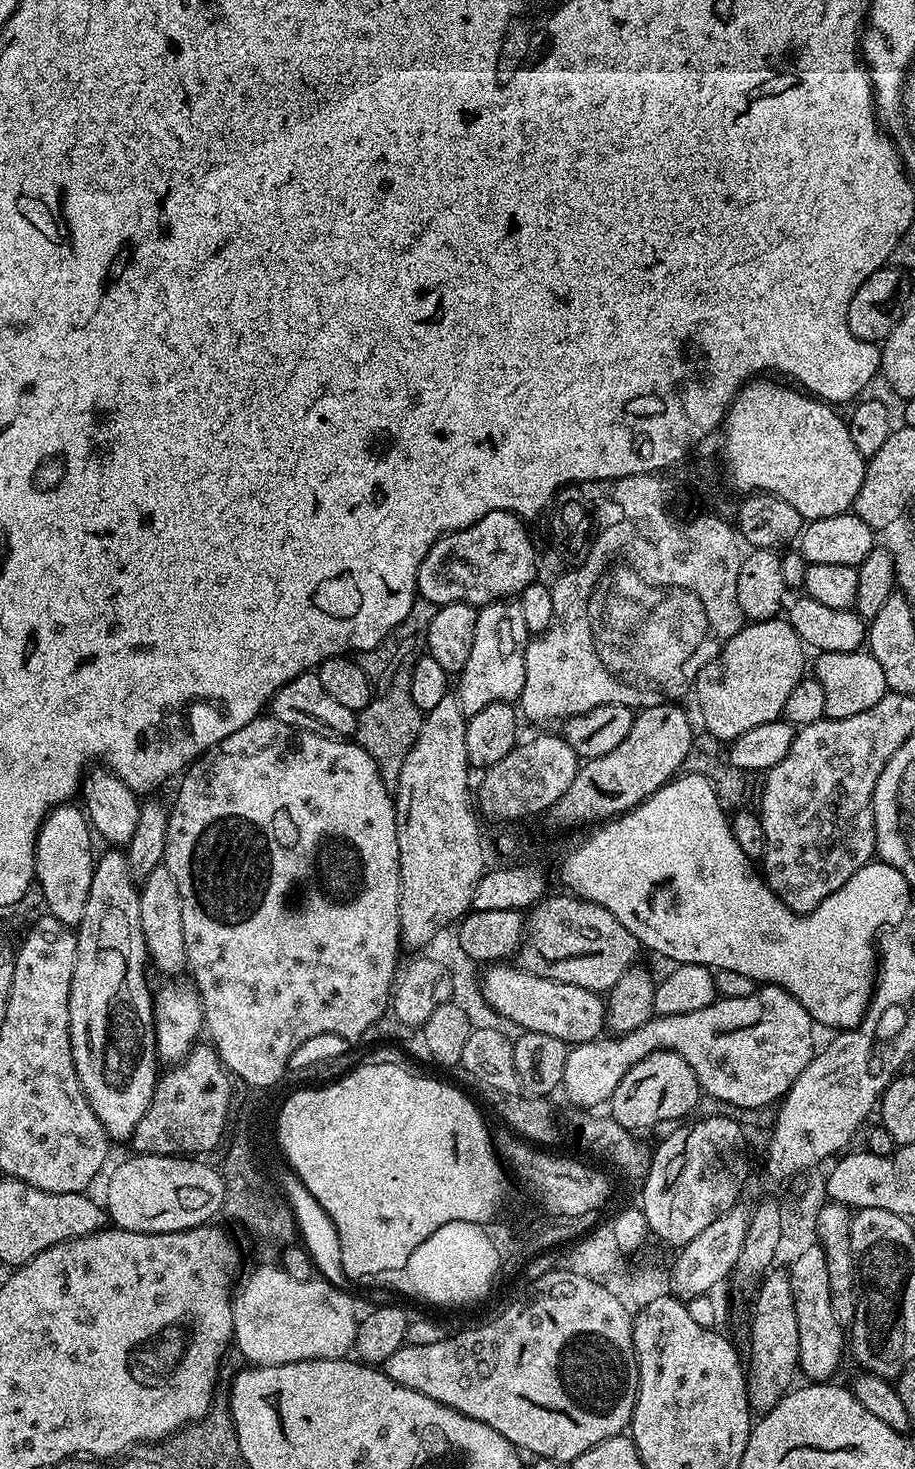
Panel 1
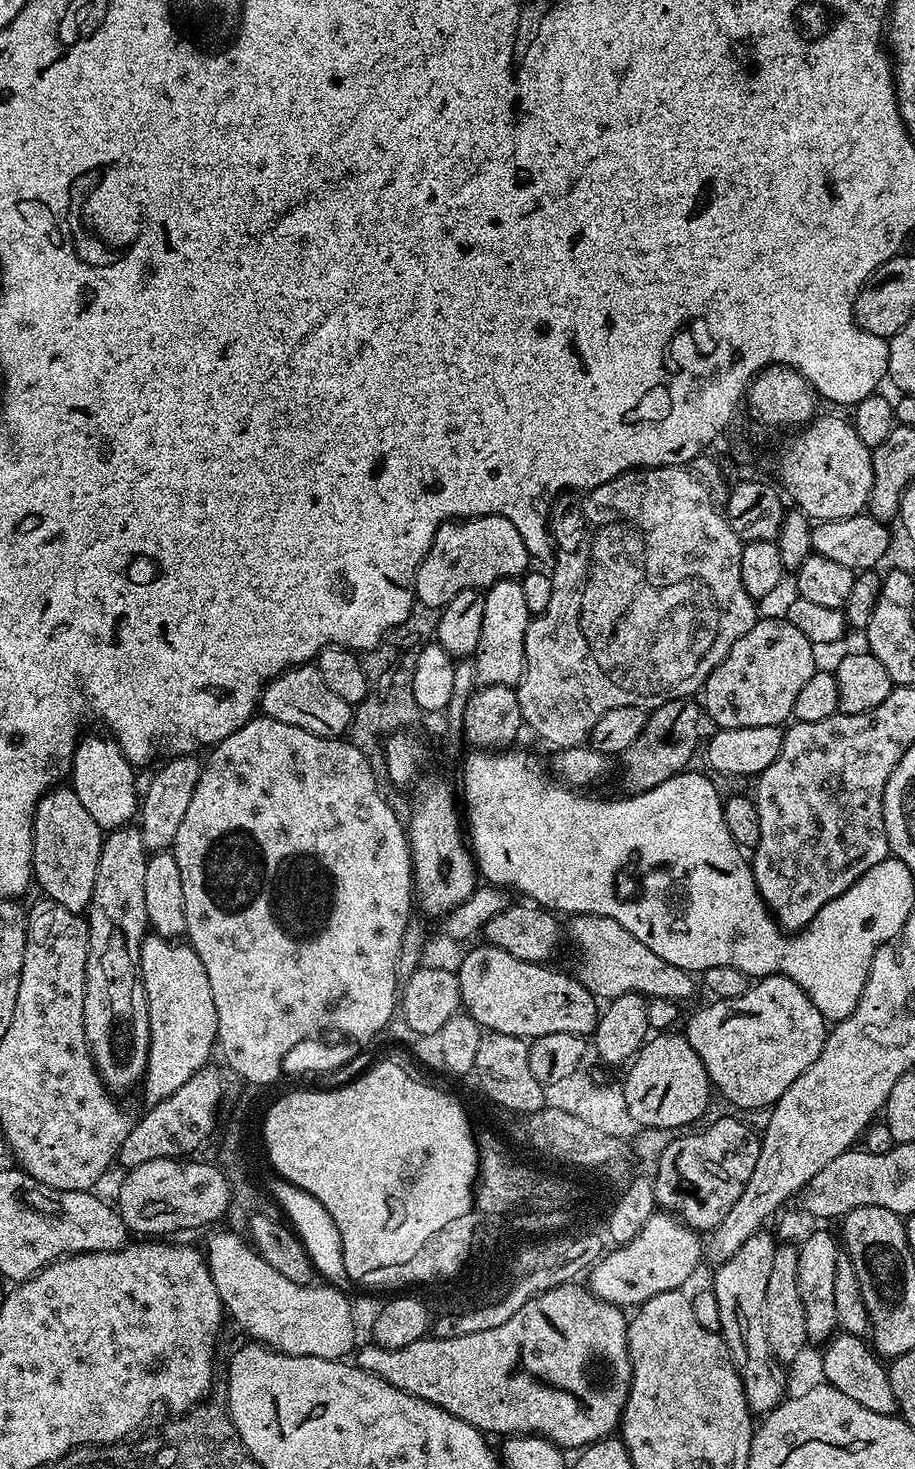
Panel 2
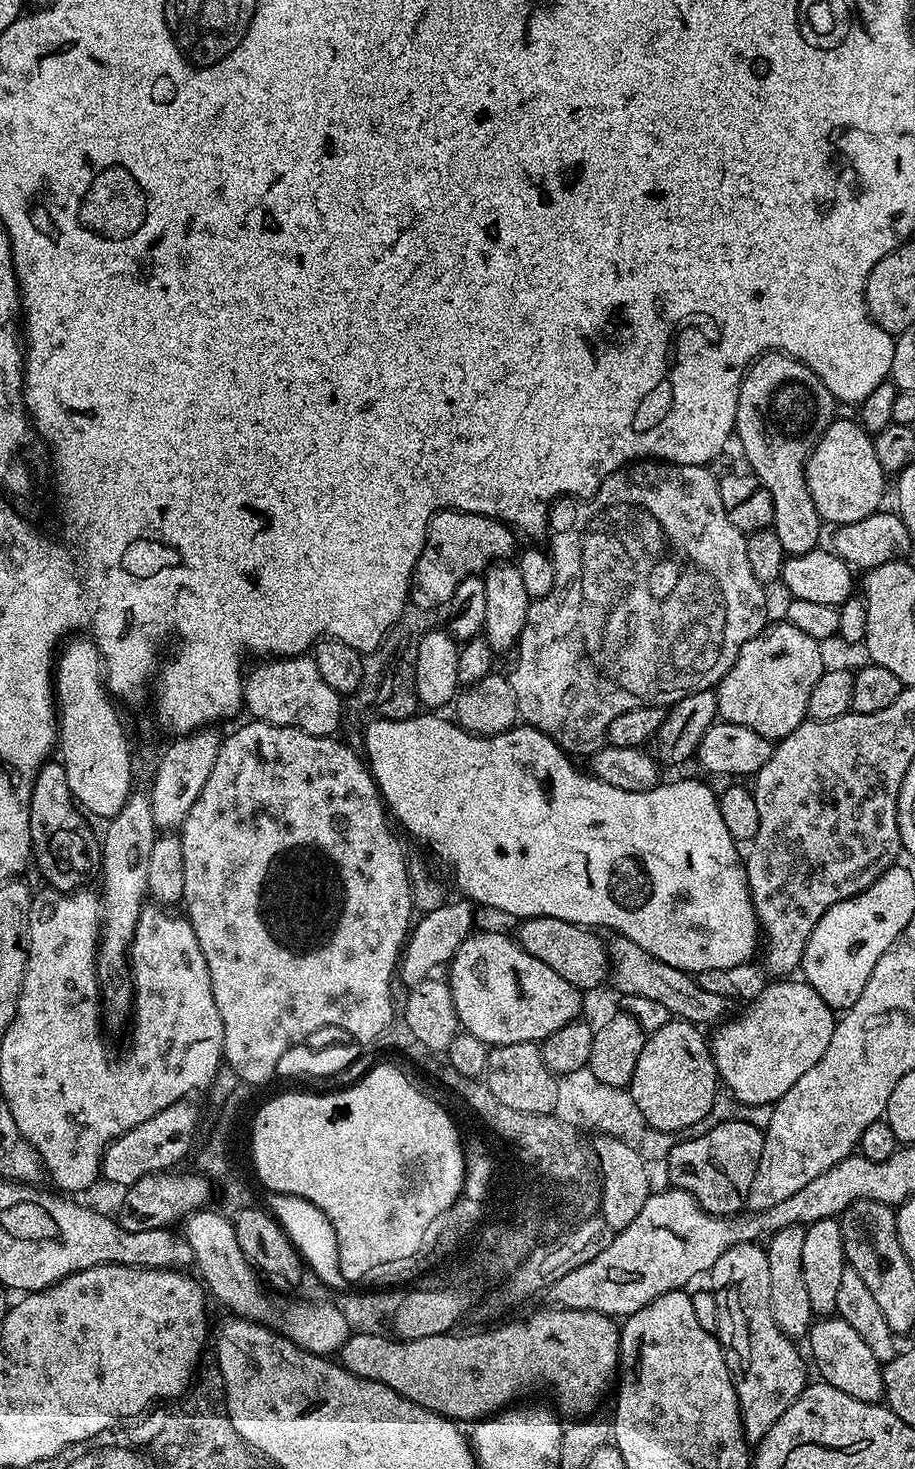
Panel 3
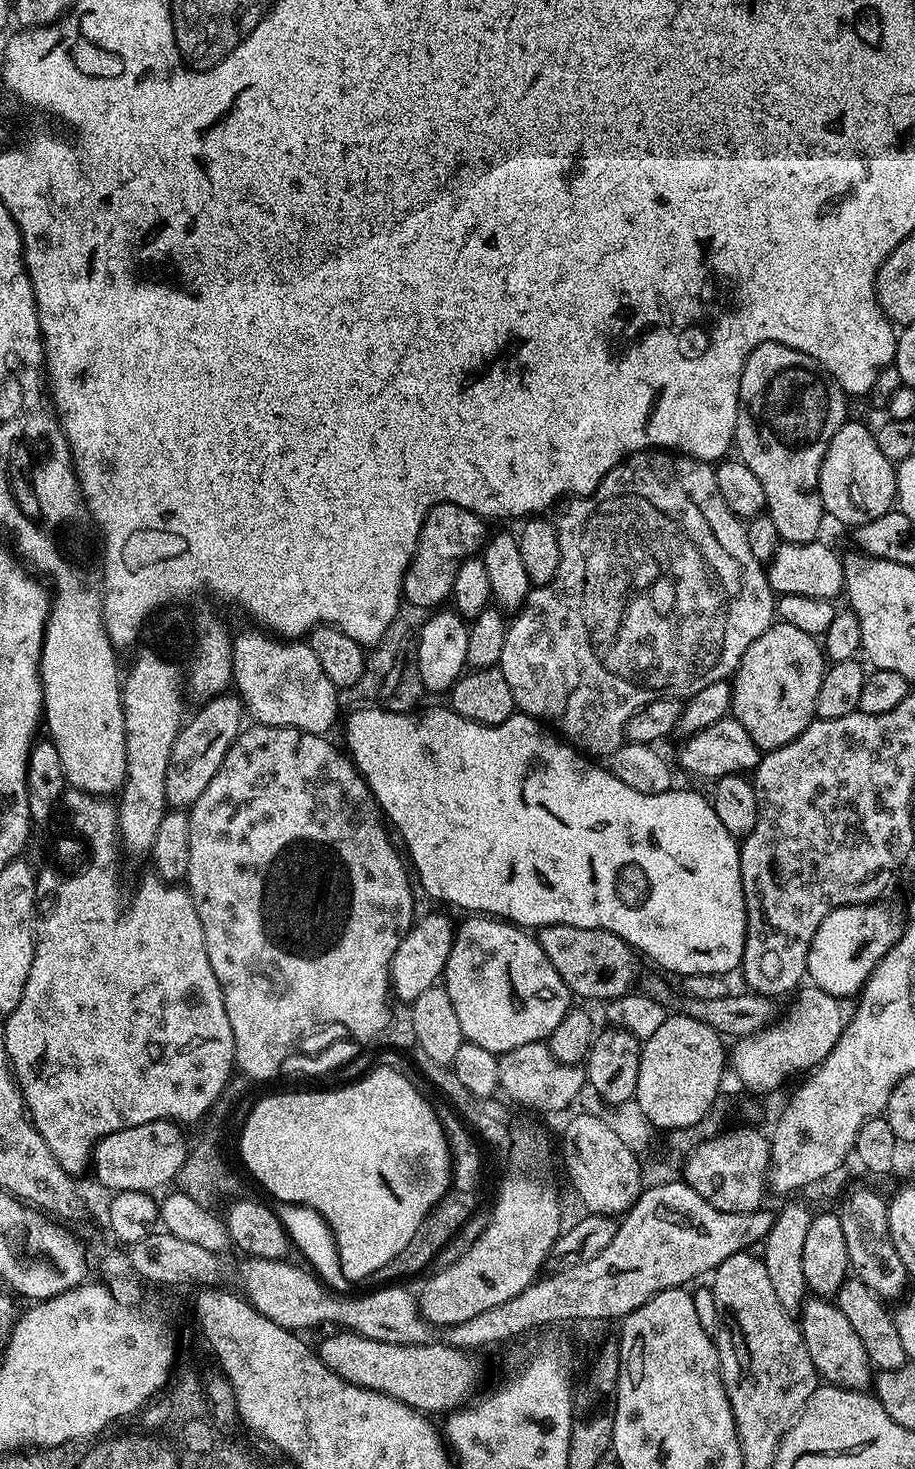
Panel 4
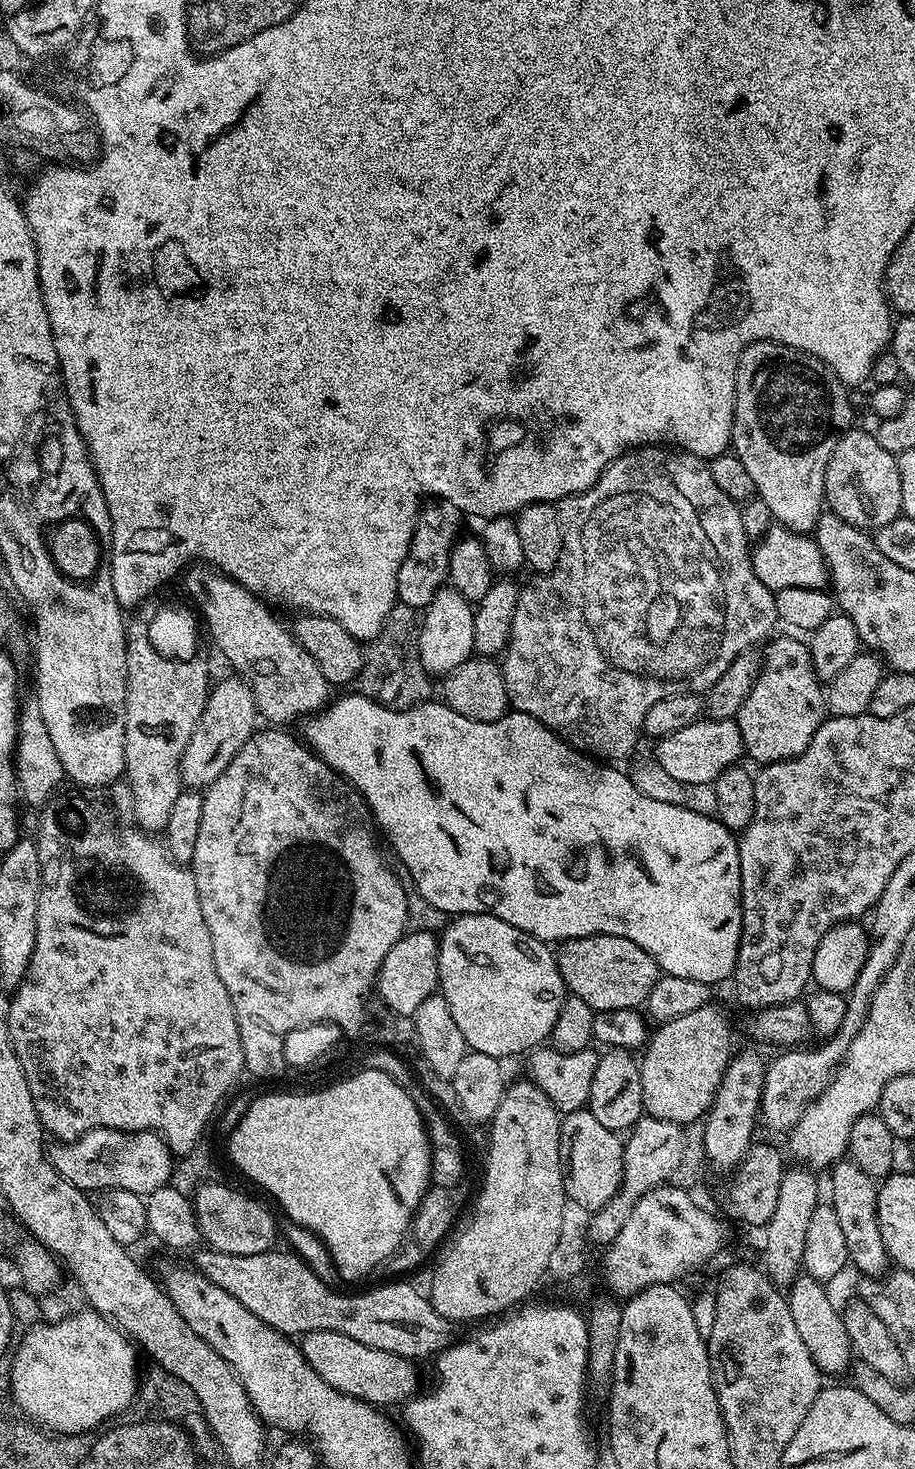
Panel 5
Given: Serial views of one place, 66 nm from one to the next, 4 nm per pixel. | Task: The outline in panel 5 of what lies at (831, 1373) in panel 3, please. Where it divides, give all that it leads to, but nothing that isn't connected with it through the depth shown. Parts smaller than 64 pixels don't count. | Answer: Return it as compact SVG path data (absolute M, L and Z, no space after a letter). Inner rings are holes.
M807 1274L797 1276L796 1281L789 1284L786 1289L790 1318L794 1318L794 1327L798 1329L798 1335L806 1345L806 1350L810 1350L810 1358L814 1358L821 1373L847 1373L854 1363L850 1334L846 1334L841 1309L832 1305L832 1300L824 1288L827 1287L813 1276Z

